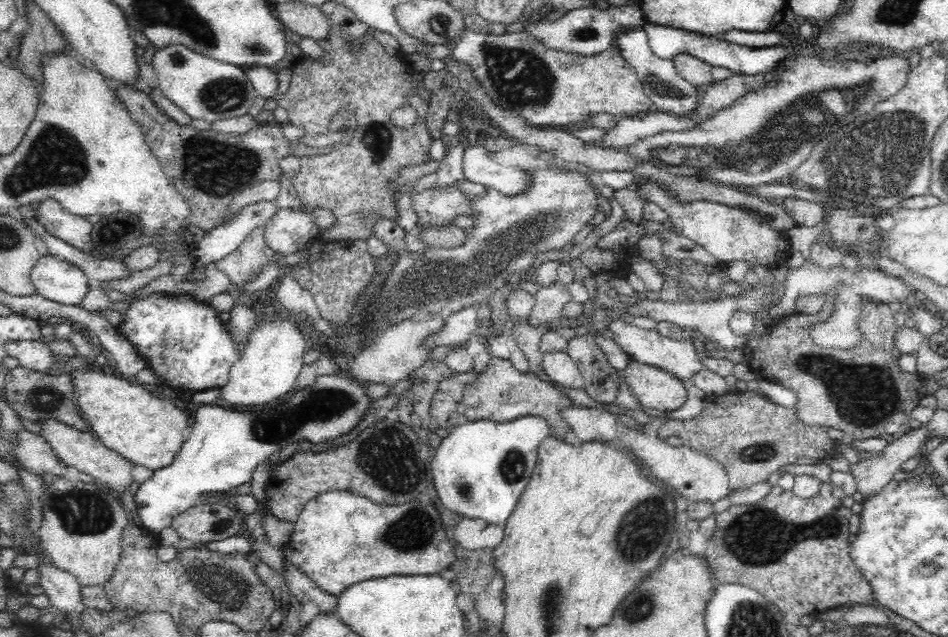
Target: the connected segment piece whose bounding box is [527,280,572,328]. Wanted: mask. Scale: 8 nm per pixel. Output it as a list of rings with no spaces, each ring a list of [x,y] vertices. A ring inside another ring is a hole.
[[[557,280],[549,286],[537,289],[533,297],[534,306],[527,317],[527,324],[534,328],[556,320],[561,316],[564,305],[572,301],[571,296],[563,289],[563,284]]]

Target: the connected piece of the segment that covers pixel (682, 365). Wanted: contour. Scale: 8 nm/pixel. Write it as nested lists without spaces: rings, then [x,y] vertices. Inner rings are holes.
[[[614,319],[608,324],[609,336],[616,341],[622,350],[628,355],[631,361],[640,362],[640,364],[657,366],[660,370],[665,370],[672,374],[683,384],[690,380],[696,372],[703,369],[701,358],[698,357],[697,350],[692,344],[691,339],[674,340],[670,337],[660,335],[657,329],[642,330],[636,326],[630,326],[619,319]]]

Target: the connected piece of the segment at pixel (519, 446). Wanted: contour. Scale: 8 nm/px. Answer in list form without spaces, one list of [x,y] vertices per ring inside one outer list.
[[[538,415],[502,423],[467,420],[454,426],[431,456],[432,481],[442,504],[463,517],[482,519],[504,528],[521,492],[530,482],[539,444],[550,432],[547,420]]]

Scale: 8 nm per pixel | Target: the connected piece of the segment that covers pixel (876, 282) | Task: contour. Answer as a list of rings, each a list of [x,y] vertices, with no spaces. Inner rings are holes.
[[[812,260],[805,261],[796,269],[789,269],[785,282],[786,285],[782,286],[786,286],[786,296],[815,295],[816,293],[828,296],[830,289],[836,293],[833,303],[834,312],[822,322],[812,324],[809,329],[810,338],[822,349],[834,347],[838,350],[854,350],[854,347],[862,344],[863,334],[861,334],[857,322],[860,318],[861,308],[866,302],[900,302],[903,304],[908,295],[916,291],[912,285],[906,284],[904,279],[893,277],[881,270],[870,270],[859,265],[858,272],[850,272],[841,264],[838,268],[824,270],[816,266]]]

